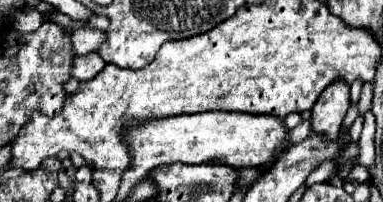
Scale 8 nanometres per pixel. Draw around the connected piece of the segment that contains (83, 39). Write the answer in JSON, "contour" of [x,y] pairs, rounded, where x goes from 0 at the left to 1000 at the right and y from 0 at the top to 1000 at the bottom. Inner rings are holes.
{"contour":[[[204,139],[188,158],[188,238],[204,267],[230,267],[240,248],[256,248],[256,228],[272,208],[277,168],[240,139]]]}

